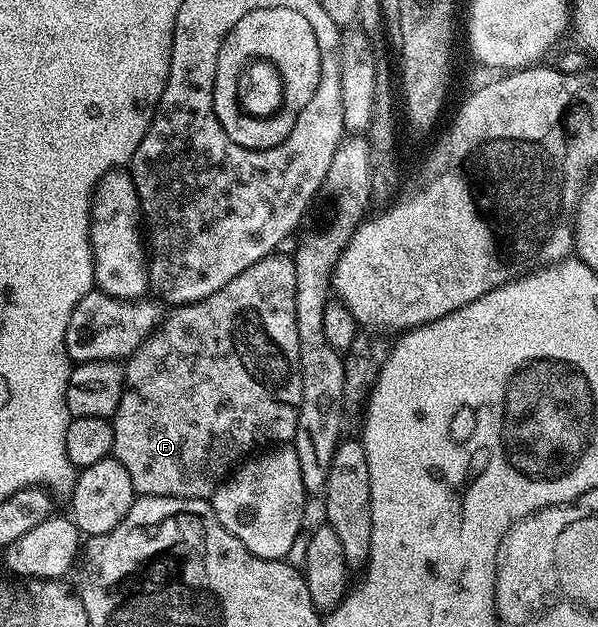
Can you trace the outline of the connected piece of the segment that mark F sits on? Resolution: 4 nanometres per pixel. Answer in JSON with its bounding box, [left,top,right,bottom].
[112,250,302,500]

